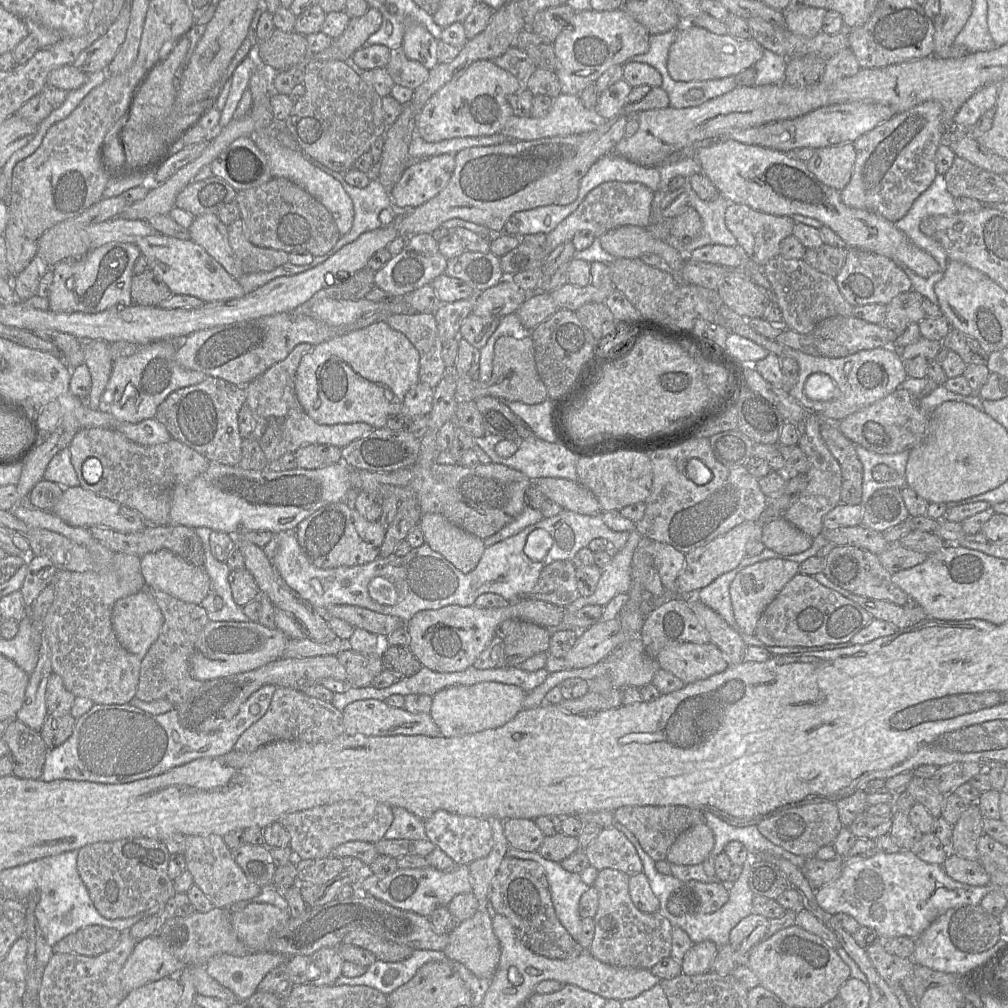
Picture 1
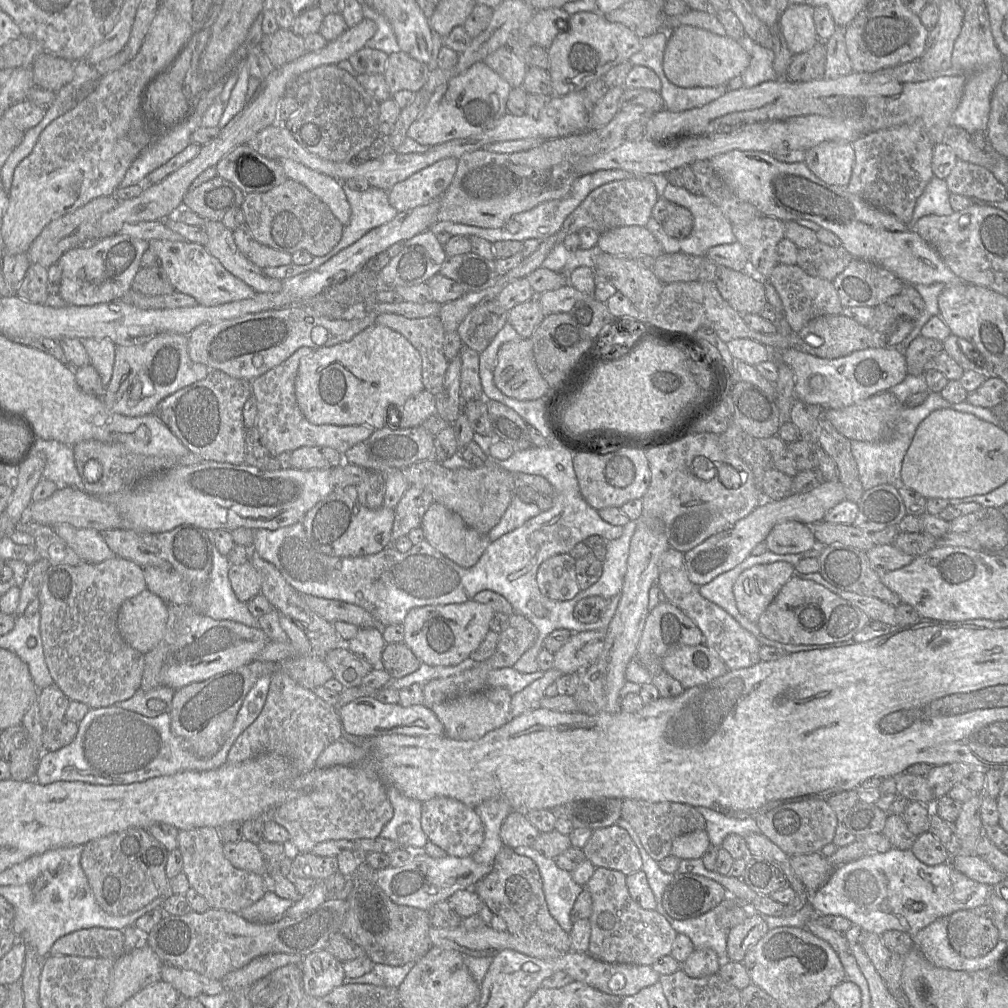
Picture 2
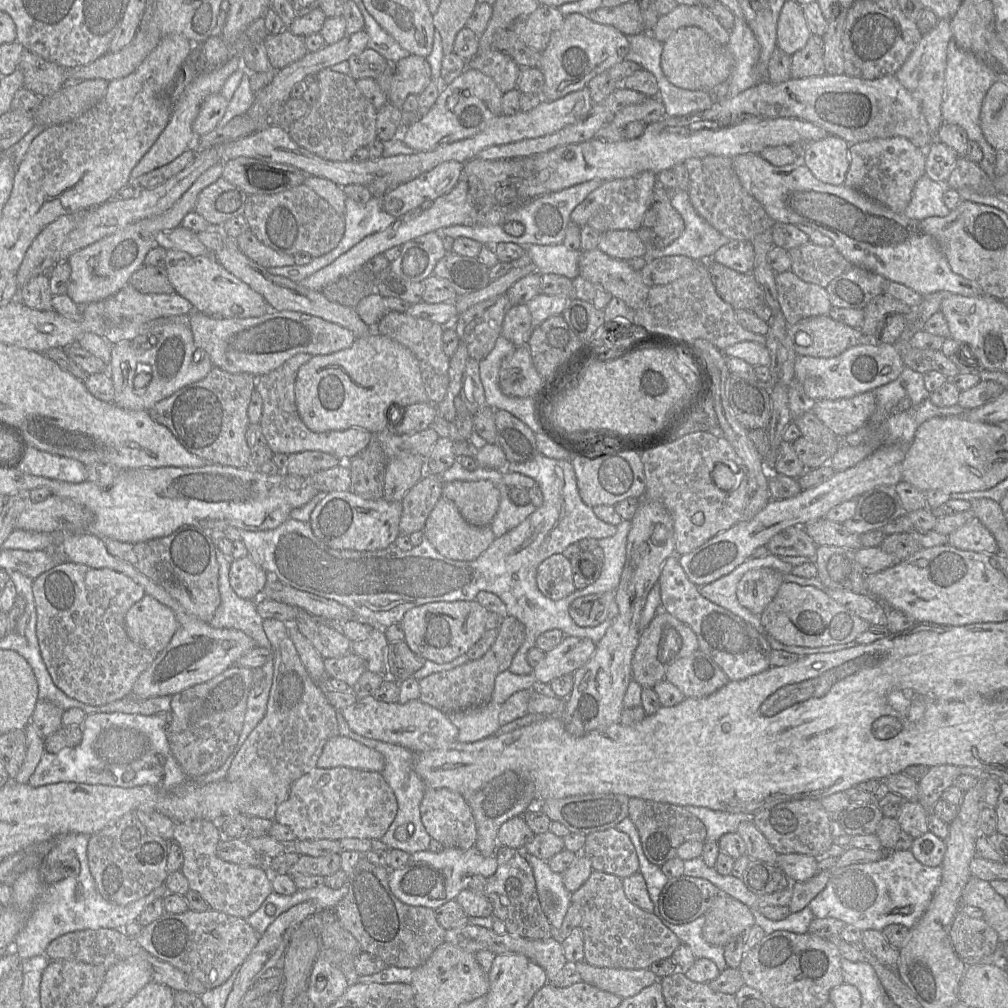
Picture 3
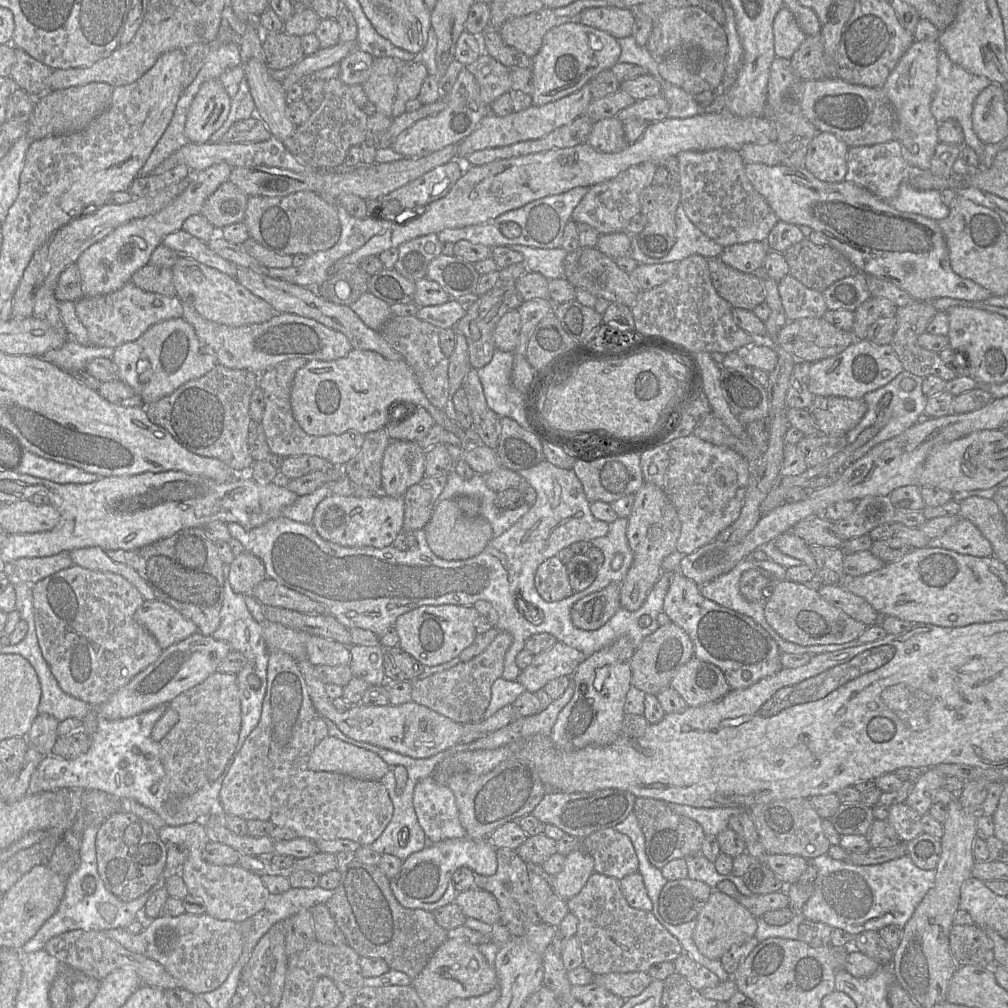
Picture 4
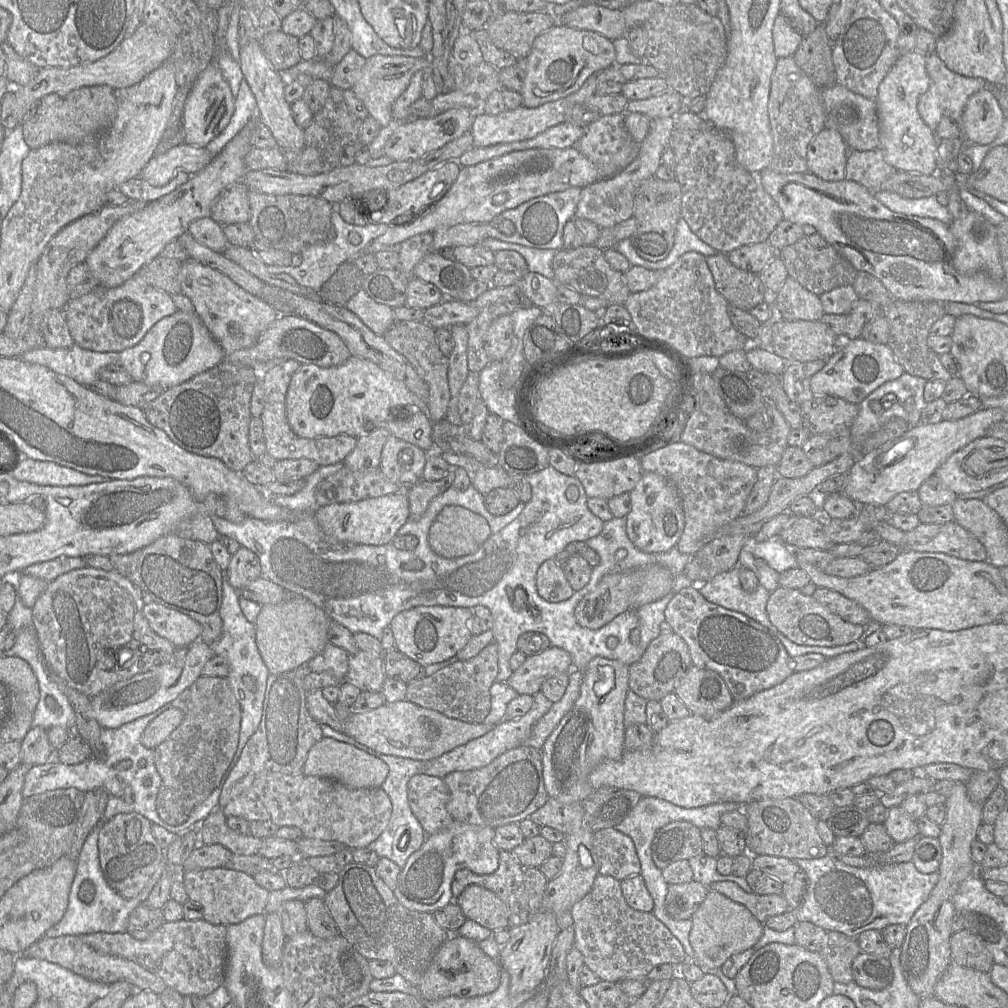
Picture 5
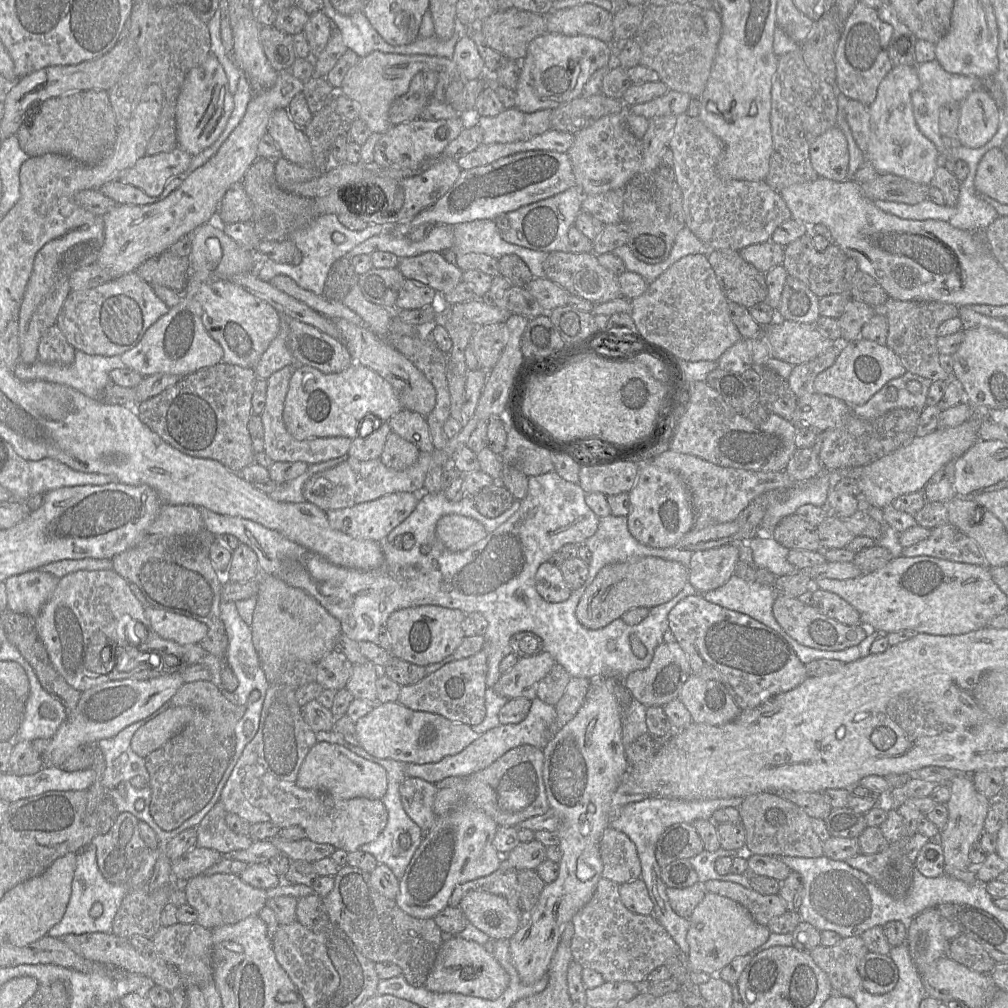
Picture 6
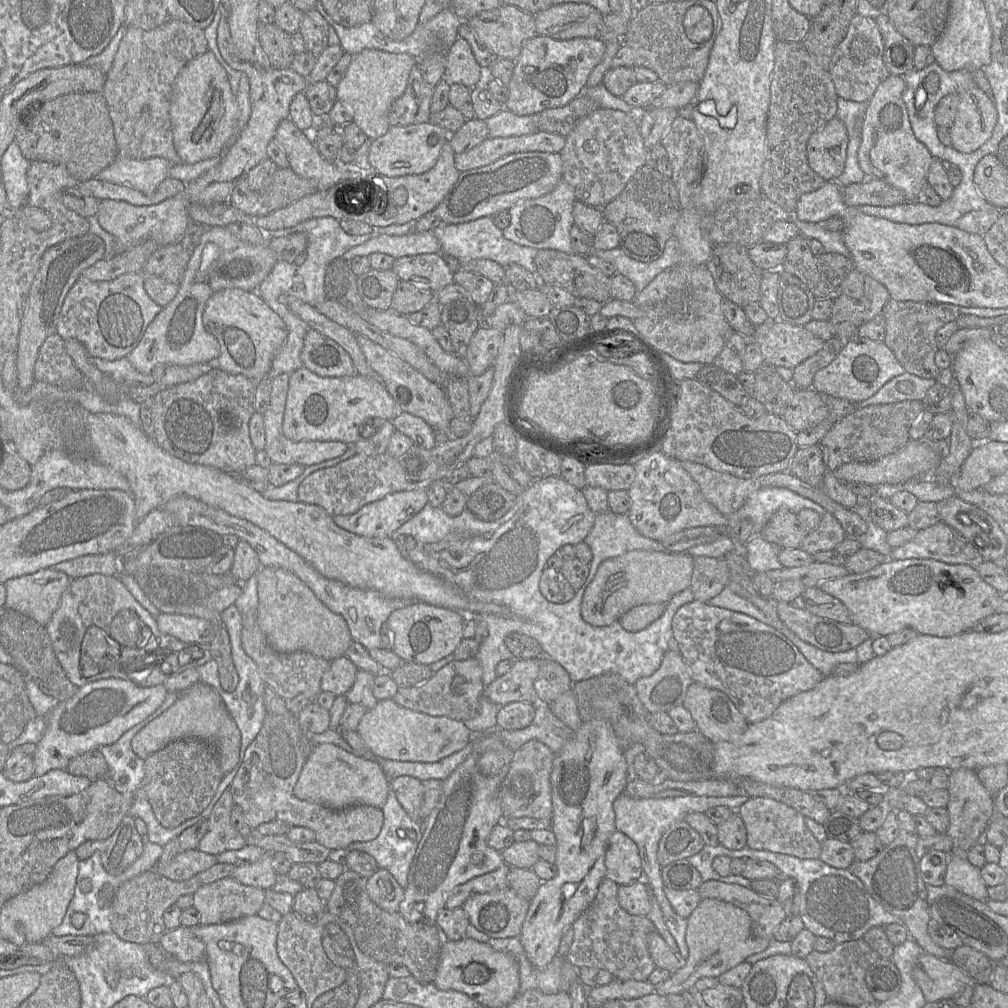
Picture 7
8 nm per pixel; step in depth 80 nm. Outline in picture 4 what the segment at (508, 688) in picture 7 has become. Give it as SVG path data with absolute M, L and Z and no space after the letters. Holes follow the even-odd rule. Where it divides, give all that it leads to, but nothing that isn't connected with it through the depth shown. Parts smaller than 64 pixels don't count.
M557 641L551 649L535 655L516 681L527 691L536 693L553 679L565 675L571 677L583 660L580 651Z

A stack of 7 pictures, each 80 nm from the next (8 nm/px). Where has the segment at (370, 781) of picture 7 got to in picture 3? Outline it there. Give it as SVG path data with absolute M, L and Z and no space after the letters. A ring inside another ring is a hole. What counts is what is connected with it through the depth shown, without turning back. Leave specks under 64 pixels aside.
M338 735L324 745L316 767L328 769L340 766L381 773L384 757L351 738Z

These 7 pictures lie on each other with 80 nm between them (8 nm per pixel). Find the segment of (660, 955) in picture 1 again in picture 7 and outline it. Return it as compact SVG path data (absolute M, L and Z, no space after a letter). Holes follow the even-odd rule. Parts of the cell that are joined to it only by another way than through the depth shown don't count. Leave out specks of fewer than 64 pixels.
M607 878L601 881L594 901L572 924L573 942L565 958L578 969L599 968L610 972L615 979L647 981L656 968L649 952L648 937L656 930L648 917L631 915L621 908L617 899L618 887L617 883Z

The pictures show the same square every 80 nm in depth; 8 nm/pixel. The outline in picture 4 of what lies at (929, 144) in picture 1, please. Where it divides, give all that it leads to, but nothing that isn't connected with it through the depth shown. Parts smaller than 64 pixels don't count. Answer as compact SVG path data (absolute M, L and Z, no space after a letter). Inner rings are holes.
M894 139L870 146L850 147L847 154L845 180L867 189L885 201L889 201L897 195L901 183L908 181L914 171L916 170L902 156L900 142Z

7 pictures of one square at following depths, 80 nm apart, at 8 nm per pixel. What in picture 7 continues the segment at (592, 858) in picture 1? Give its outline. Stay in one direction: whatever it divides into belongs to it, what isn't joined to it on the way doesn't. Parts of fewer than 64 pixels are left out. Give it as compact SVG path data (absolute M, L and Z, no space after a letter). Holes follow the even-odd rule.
M615 830L610 836L605 854L605 878L619 886L642 880L643 871L636 843Z

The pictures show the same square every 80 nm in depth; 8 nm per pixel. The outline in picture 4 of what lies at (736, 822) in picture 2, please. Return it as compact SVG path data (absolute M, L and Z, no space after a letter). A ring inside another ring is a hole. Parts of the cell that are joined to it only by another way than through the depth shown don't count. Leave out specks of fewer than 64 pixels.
M676 803L667 804L674 812L697 821L702 826L704 833L712 836L717 836L728 828L731 816L746 811L746 809L732 807L706 808Z

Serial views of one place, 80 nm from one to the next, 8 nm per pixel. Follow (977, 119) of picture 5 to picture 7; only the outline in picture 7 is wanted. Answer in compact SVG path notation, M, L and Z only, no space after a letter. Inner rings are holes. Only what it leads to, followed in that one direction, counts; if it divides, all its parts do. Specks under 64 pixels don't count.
M976 85L960 95L949 133L952 147L961 153L980 148L992 135L998 114L994 101Z

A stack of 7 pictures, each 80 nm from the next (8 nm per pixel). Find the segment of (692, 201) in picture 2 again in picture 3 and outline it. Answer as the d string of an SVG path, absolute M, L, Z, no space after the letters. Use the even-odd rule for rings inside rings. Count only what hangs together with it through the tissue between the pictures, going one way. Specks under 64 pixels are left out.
M677 188L676 190L669 190L671 192L671 203L677 212L682 216L685 222L685 230L682 235L677 238L669 246L661 249L655 246L652 240L652 229L640 227L637 233L640 239L646 246L647 259L654 259L663 256L683 255L698 262L707 262L712 259L714 253L723 245L729 243L727 237L722 235L718 230L711 226L704 218L702 218L691 204L688 191Z

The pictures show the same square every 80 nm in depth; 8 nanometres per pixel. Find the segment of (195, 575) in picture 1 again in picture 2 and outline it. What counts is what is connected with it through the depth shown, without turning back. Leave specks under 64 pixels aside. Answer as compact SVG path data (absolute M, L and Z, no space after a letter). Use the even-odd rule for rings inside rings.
M146 566L143 574L147 589L167 604L189 604L190 587L178 573L157 566Z

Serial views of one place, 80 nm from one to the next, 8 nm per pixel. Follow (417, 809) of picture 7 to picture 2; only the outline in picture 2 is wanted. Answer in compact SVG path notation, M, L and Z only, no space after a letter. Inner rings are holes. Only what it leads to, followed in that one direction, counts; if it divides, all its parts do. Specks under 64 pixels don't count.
M437 796L423 802L421 825L428 840L451 856L472 856L484 841L484 825L476 810L454 798Z

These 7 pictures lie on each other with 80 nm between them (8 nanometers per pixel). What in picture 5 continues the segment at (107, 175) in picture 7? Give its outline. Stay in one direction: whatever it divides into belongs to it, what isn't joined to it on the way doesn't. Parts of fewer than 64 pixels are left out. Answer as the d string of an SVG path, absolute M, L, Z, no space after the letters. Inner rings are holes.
M182 143L165 153L155 154L140 173L140 177L155 187L166 185L179 172L194 175L207 166L215 156L206 147Z

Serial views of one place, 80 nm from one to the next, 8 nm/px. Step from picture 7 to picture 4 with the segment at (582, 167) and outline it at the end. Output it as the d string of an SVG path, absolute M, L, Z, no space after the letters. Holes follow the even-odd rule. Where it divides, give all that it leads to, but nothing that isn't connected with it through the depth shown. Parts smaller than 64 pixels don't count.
M618 116L595 121L586 143L602 153L618 153L629 145L624 123Z

